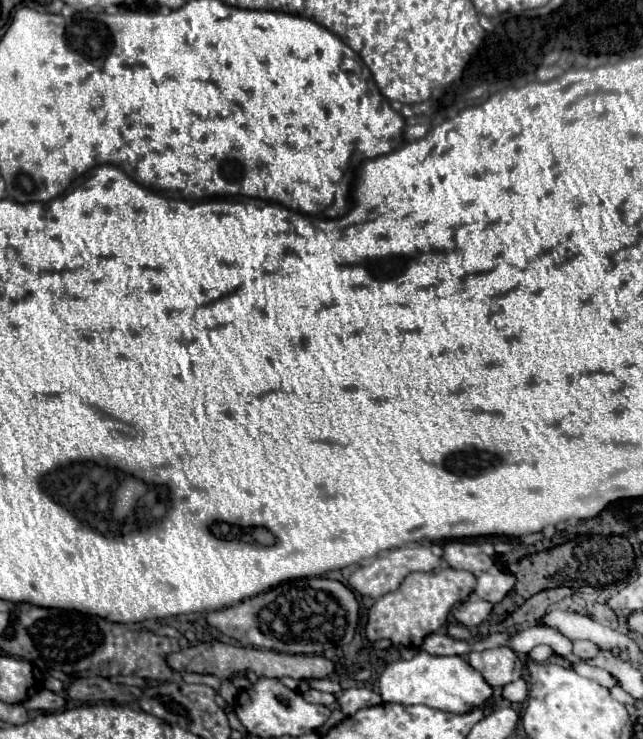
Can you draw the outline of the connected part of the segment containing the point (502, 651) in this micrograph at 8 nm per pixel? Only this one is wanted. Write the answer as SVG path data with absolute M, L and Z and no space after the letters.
M495 647L487 651L469 653L469 663L477 669L491 687L503 687L517 681L523 673L523 663L509 647Z

